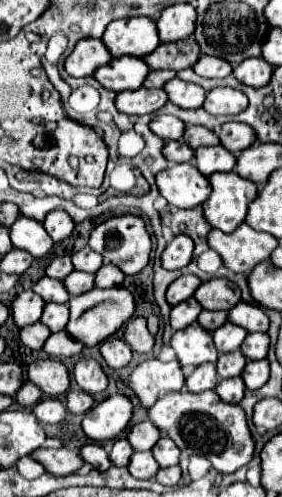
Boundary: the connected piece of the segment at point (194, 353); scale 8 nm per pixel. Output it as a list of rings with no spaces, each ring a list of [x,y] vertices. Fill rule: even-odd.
[[[193,323],[187,329],[175,331],[171,337],[171,347],[177,353],[177,359],[183,367],[201,365],[207,361],[217,361],[219,351],[213,345],[213,335],[201,325]]]

